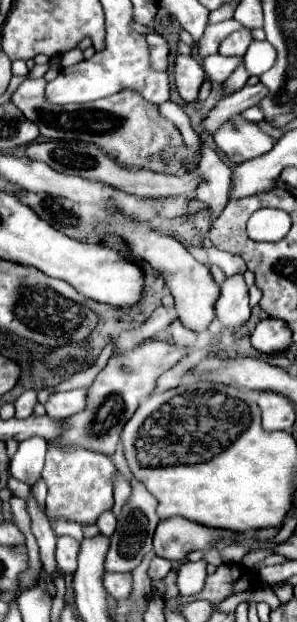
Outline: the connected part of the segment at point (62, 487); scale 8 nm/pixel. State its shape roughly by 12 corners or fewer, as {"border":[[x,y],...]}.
{"border":[[46,452],[46,514],[82,526],[114,506],[116,466]]}

